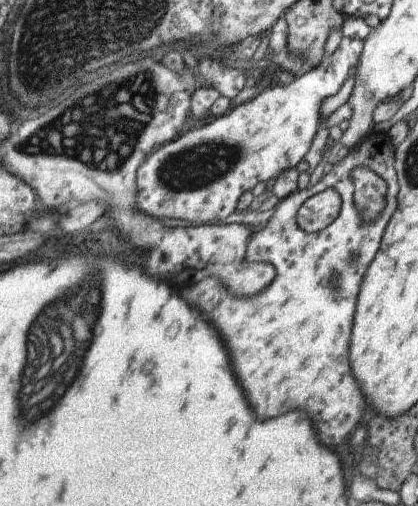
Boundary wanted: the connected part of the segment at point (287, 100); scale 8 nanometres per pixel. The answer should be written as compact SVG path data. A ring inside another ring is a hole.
M346 33L334 53L327 58L324 57L318 67L311 67L302 77L295 78L290 85L267 87L254 99L232 108L226 115L191 124L174 141L160 145L157 151L146 157L137 171L138 211L144 211L146 215L165 221L181 219L194 222L196 225L204 225L214 219L226 219L236 211L237 201L245 191L252 191L260 181L267 183L304 159L304 155L310 151L322 119L322 103L340 91L344 81L356 69L362 51L363 42L360 39L352 39Z

